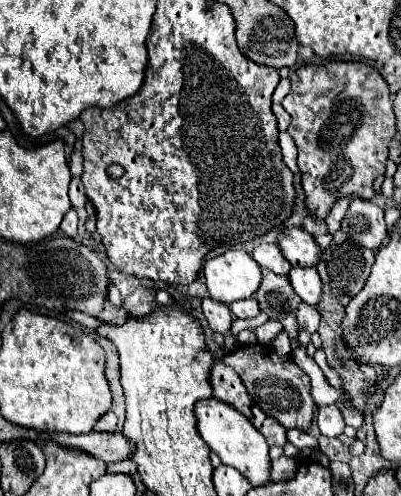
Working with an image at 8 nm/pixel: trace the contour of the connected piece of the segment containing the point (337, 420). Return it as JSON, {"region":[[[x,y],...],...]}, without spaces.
{"region":[[[332,404],[332,406],[324,406],[320,408],[320,414],[318,414],[318,428],[324,436],[340,436],[344,432],[344,420],[342,420],[342,414],[340,410]]]}

